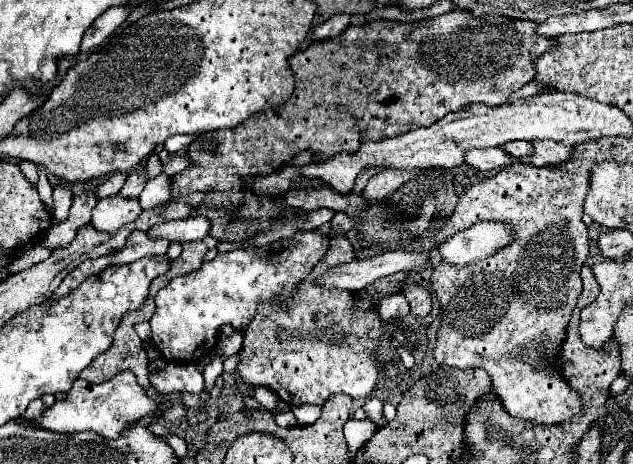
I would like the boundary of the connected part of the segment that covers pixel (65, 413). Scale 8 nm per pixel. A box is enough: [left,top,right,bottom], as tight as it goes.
[19,372,159,438]

